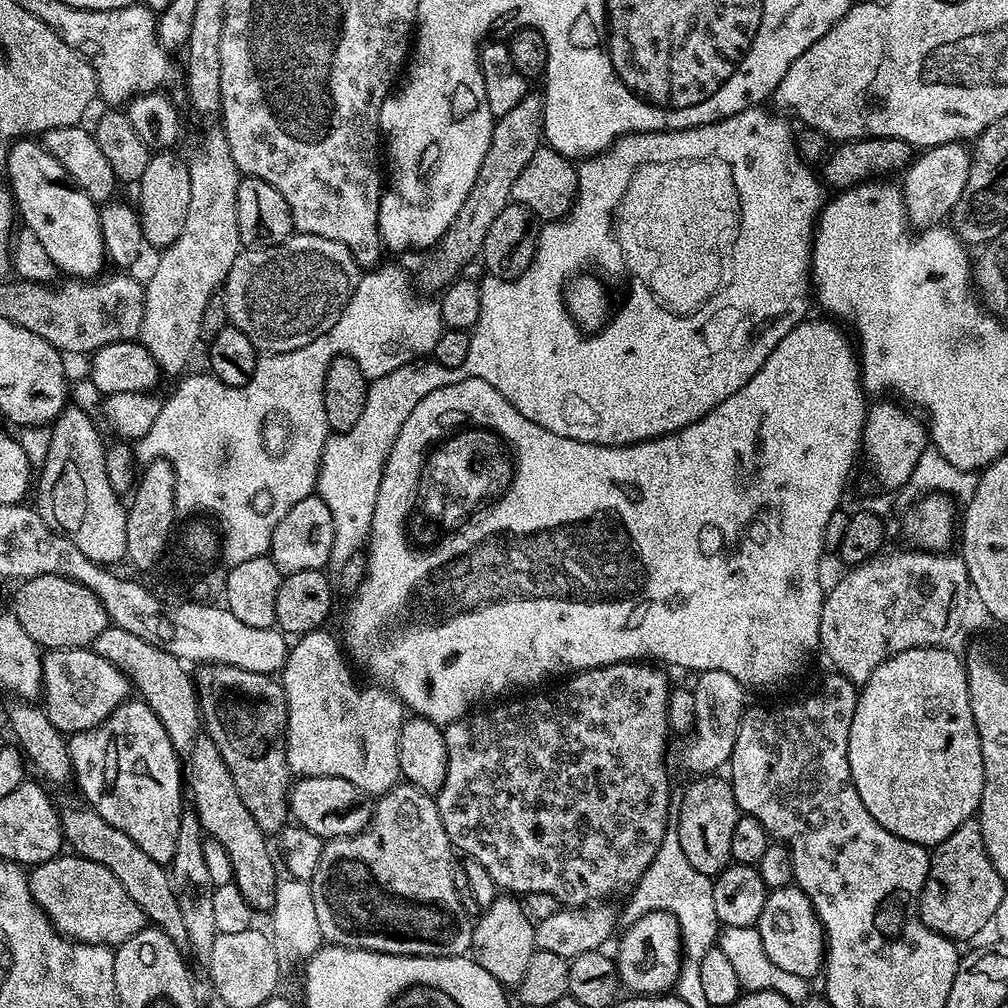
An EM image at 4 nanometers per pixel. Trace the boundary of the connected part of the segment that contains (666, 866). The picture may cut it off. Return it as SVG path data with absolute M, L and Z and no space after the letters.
M664 848L654 854L653 864L662 860L662 870L652 876L652 906L650 911L666 911L673 915L680 927L680 943L683 945L683 964L680 976L674 987L675 995L682 995L682 988L696 988L706 1000L701 987L701 973L699 963L706 952L717 943L718 933L722 927L718 914L714 914L713 877L702 874L690 866L690 858L681 850L680 854L664 854Z

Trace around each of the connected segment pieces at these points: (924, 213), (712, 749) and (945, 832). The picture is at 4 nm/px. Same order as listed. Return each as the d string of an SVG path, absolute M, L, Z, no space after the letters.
M957 142L923 149L908 165L902 176L904 209L908 211L909 219L919 225L919 229L937 225L943 221L940 220L943 216L945 219L951 213L962 196L962 190L966 188L966 178L970 178L971 161L971 151L963 143Z
M722 670L699 673L698 680L701 680L701 684L695 685L694 688L696 697L694 735L691 737L693 740L684 748L684 764L690 771L696 772L692 774L712 774L720 770L723 764L725 767L732 759L736 731L741 718L741 713L735 712L732 708L740 710L745 707L746 692L737 680L730 678L730 674Z
M948 646L915 648L882 662L882 666L878 666L878 670L874 670L874 674L870 674L870 678L859 689L854 718L850 722L848 761L850 762L852 781L858 790L858 798L862 798L862 806L866 806L866 810L870 810L874 822L878 822L878 826L890 830L890 834L925 846L941 844L943 840L950 838L950 834L954 834L954 830L958 830L958 826L962 826L967 820L973 819L977 815L982 798L982 786L984 785L982 746L978 738L974 714L970 710L968 670L965 661L959 660L950 649L951 647Z

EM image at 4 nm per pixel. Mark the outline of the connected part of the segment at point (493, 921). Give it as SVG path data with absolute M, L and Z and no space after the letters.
M497 895L496 901L489 908L483 909L473 923L471 959L500 984L520 985L522 974L526 974L526 966L530 966L530 958L537 950L536 925L525 905L515 895Z

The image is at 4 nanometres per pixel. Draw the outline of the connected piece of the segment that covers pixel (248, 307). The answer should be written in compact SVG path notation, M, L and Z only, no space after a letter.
M305 232L293 234L281 244L248 246L234 258L228 276L222 285L222 295L228 323L233 324L256 347L257 353L289 352L298 350L318 334L326 334L342 314L356 288L358 265L342 242L330 242L330 238L318 238Z

